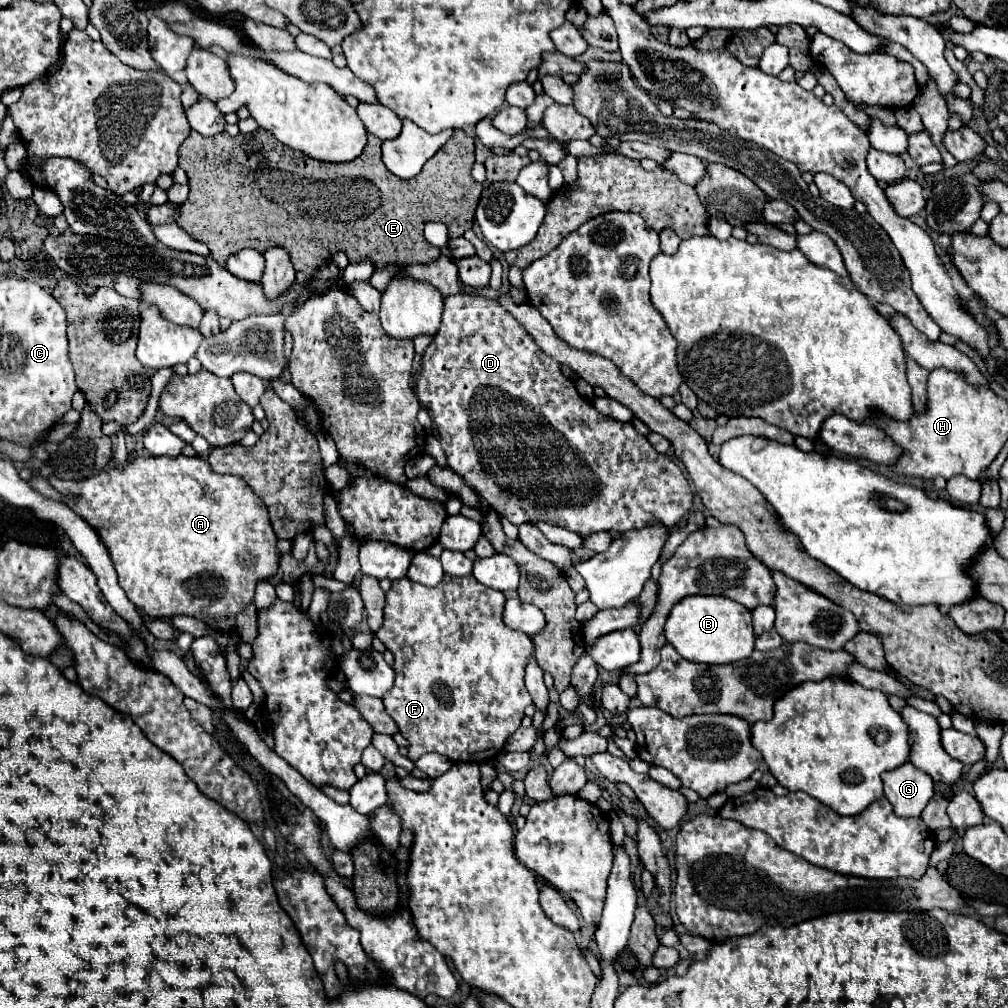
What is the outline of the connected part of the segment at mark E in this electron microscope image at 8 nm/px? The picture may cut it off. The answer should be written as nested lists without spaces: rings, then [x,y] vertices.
[[[264,129],[248,135],[240,133],[238,137],[230,137],[228,133],[202,137],[192,131],[178,151],[180,167],[190,179],[190,195],[188,201],[180,205],[180,217],[176,223],[188,235],[206,243],[212,251],[212,259],[220,265],[224,265],[226,259],[240,249],[256,249],[264,253],[266,249],[280,245],[288,249],[292,257],[298,283],[308,281],[316,273],[320,261],[330,259],[338,251],[346,251],[350,263],[358,263],[368,257],[374,261],[376,269],[384,269],[388,263],[430,263],[440,257],[440,249],[426,241],[424,223],[444,223],[450,237],[464,235],[474,223],[474,211],[482,193],[482,185],[470,175],[474,165],[474,139],[462,129],[456,129],[448,145],[444,145],[444,149],[440,149],[440,153],[436,153],[436,157],[432,157],[432,161],[428,161],[428,165],[424,165],[420,175],[412,181],[398,179],[382,165],[380,145],[382,141],[378,137],[368,135],[368,143],[360,159],[350,163],[326,163],[304,155],[296,159],[298,153],[290,151],[280,141],[272,141],[272,133]]]

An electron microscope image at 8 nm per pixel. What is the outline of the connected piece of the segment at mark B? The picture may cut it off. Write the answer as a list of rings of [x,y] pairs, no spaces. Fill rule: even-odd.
[[[692,595],[674,605],[664,627],[664,635],[674,649],[692,663],[726,665],[746,659],[754,651],[752,613],[744,605],[720,595]]]

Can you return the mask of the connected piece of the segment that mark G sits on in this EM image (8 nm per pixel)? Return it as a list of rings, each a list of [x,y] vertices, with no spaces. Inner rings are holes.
[[[906,761],[900,767],[896,767],[894,771],[882,773],[882,781],[884,781],[884,795],[892,803],[894,813],[900,815],[900,817],[918,817],[918,815],[922,815],[924,807],[928,805],[928,801],[934,795],[934,781],[932,781],[932,777],[928,777],[928,773],[916,769],[910,761]]]

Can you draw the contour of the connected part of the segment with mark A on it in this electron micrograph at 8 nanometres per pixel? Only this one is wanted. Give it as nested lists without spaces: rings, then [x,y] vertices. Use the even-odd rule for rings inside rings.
[[[138,457],[130,463],[126,463],[124,467],[114,467],[110,471],[100,471],[98,475],[86,479],[86,481],[62,481],[56,477],[48,477],[50,485],[56,487],[62,495],[66,495],[66,505],[70,505],[70,509],[74,509],[80,517],[84,517],[100,535],[102,543],[106,545],[112,561],[114,561],[114,569],[118,573],[118,583],[120,587],[126,591],[128,599],[142,609],[146,615],[150,617],[158,617],[158,619],[168,619],[172,615],[190,615],[202,623],[206,623],[210,629],[216,629],[220,633],[232,633],[236,627],[236,615],[248,607],[254,601],[254,589],[260,581],[270,579],[276,575],[278,565],[280,565],[280,553],[278,553],[278,537],[272,531],[270,519],[268,519],[268,509],[264,505],[264,501],[252,491],[252,487],[238,475],[220,475],[214,473],[210,469],[210,465],[200,459],[200,457]]]

